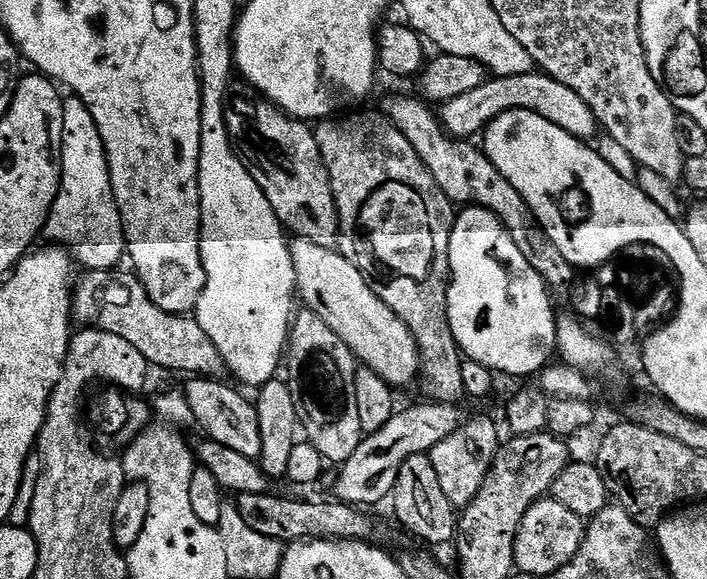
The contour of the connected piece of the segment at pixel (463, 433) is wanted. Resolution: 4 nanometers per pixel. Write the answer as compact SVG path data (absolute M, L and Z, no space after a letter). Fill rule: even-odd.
M465 419L450 438L438 442L438 446L432 448L428 455L434 470L437 471L441 489L453 507L463 508L477 496L486 474L492 468L493 458L499 452L501 443L502 436L499 436L494 421Z

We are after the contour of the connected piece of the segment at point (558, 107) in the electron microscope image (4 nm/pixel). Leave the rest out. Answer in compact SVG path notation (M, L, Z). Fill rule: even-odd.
M539 70L517 76L492 76L482 86L469 90L459 98L450 98L450 102L439 105L438 108L440 123L453 138L476 138L472 136L478 135L493 122L507 117L504 116L507 112L533 112L536 115L533 117L558 126L562 132L577 136L585 142L591 141L598 132L596 116L590 106L586 106L586 102L582 102L582 98L578 98L578 94L570 90L570 86L562 86L562 82Z

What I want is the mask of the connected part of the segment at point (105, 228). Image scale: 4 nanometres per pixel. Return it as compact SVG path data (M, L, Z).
M68 98L64 100L64 125L62 126L62 150L60 151L60 189L52 209L48 212L48 220L44 223L43 235L49 236L51 243L63 246L77 261L85 265L85 269L111 269L122 260L126 248L124 223L120 211L115 206L114 190L108 173L108 159L104 153L104 143L98 134L98 126L90 114L90 110L81 100Z

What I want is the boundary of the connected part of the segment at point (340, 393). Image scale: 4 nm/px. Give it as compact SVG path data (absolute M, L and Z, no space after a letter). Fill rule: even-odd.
M307 310L295 313L290 325L290 343L286 349L286 382L290 386L290 394L294 394L294 406L298 410L303 435L304 432L308 435L305 436L307 443L313 444L329 465L339 466L347 462L350 454L358 450L362 439L358 422L358 401L354 395L357 367L358 361L346 342L342 342L342 338L338 338L338 334L334 334L334 330L330 330L330 326L326 326L326 322L318 318L318 314Z

